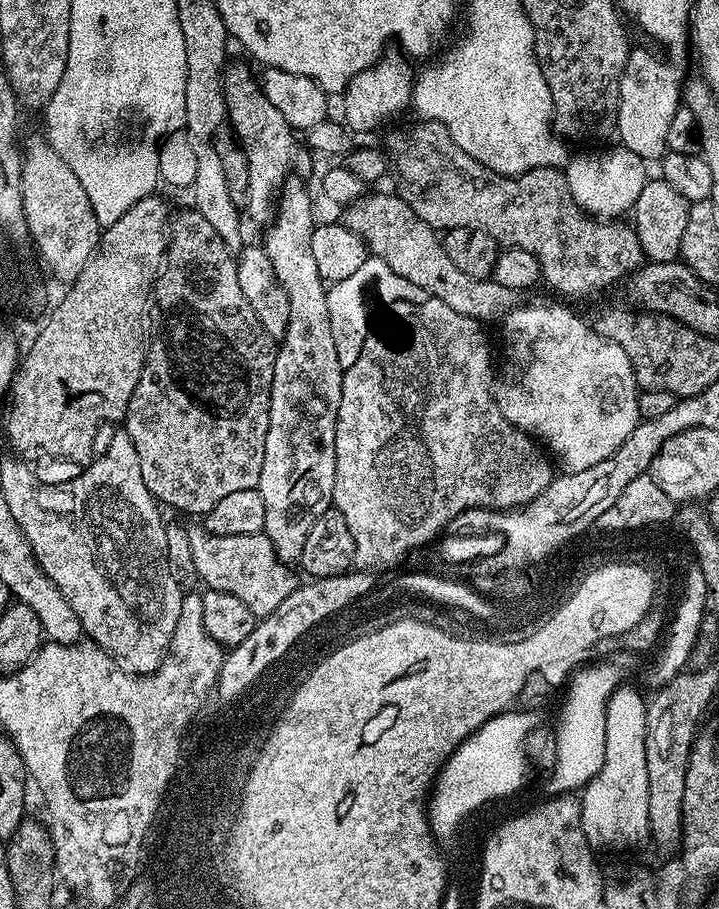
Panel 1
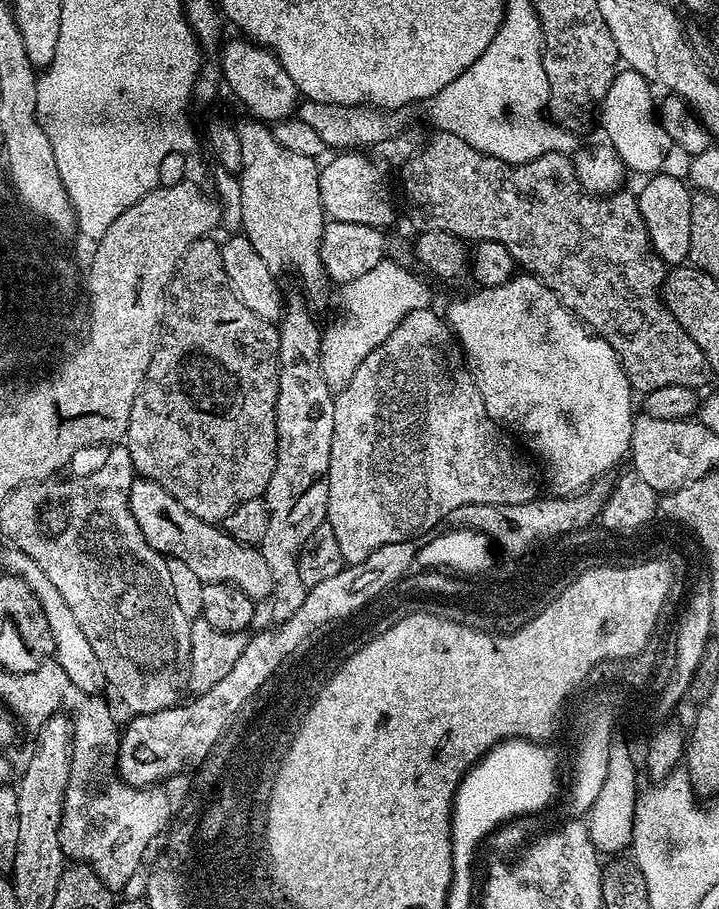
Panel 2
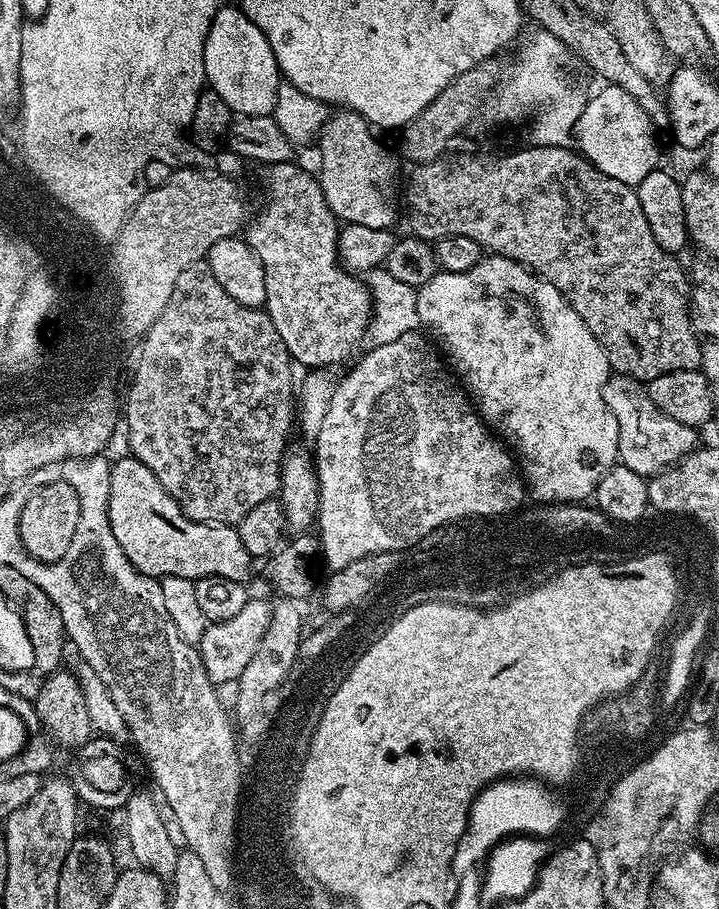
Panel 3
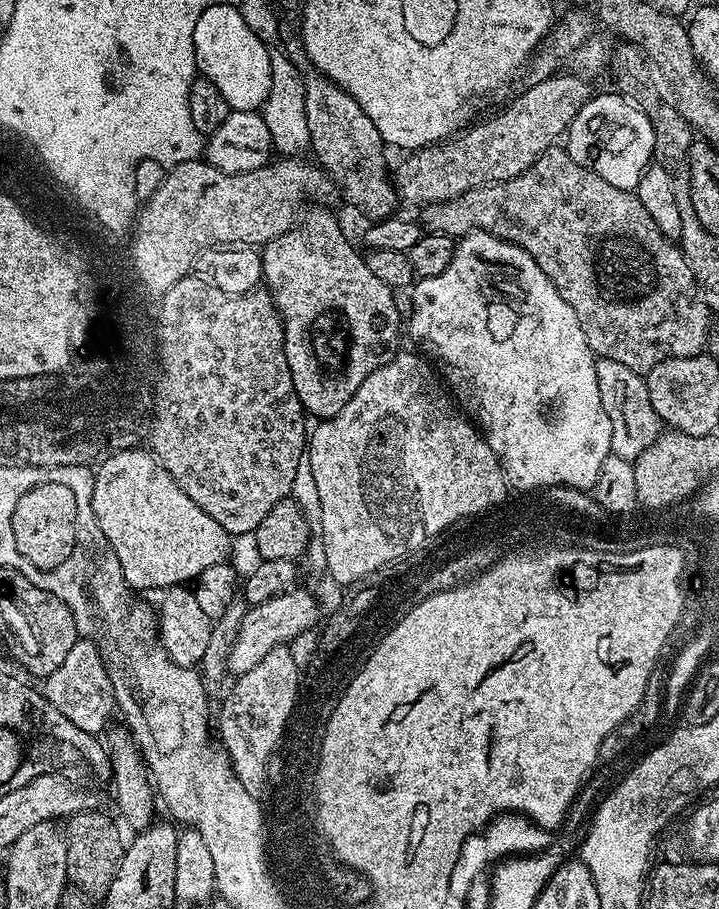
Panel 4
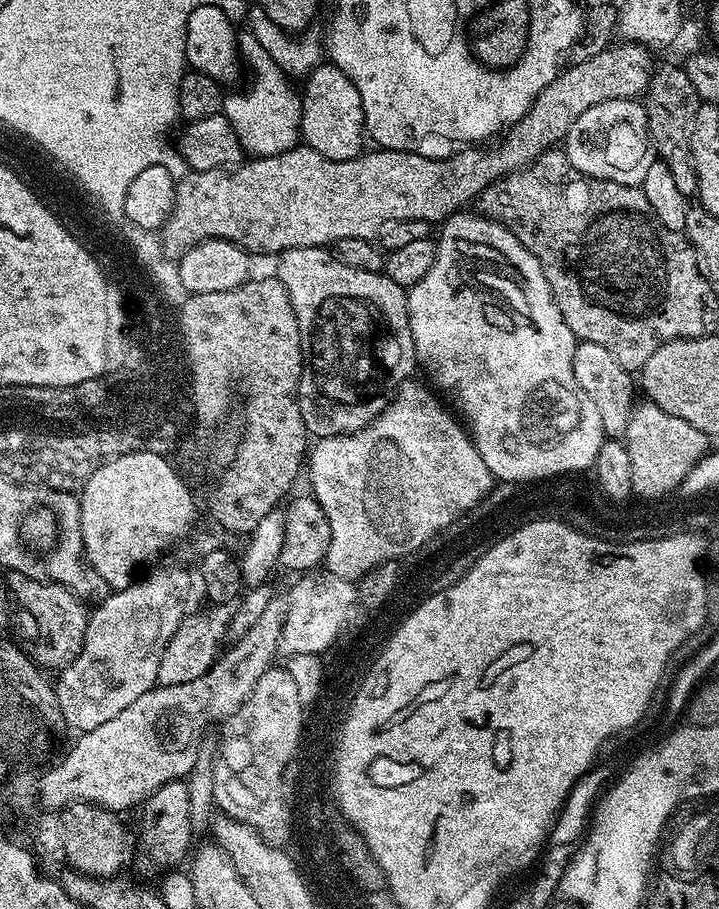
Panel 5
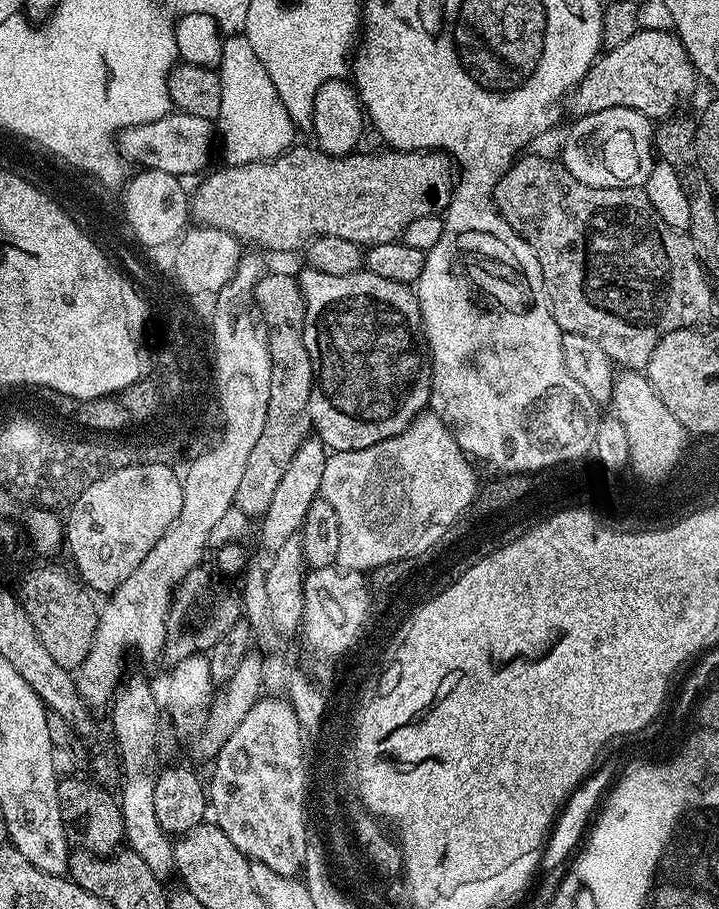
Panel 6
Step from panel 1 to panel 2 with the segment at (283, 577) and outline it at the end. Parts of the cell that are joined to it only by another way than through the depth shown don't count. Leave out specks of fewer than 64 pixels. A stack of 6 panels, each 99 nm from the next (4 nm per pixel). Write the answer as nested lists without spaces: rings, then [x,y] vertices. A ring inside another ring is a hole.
[[[137,479],[130,486],[129,504],[134,522],[138,522],[145,542],[155,552],[163,552],[165,557],[176,557],[186,562],[204,584],[232,584],[253,602],[260,602],[263,596],[265,599],[271,593],[270,570],[266,570],[259,547],[240,544],[226,535],[223,527],[194,518],[194,514],[166,494],[162,486],[152,480]]]

